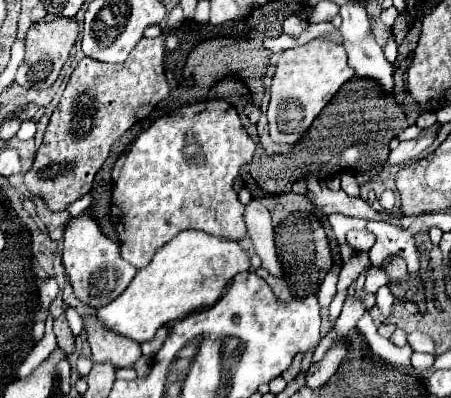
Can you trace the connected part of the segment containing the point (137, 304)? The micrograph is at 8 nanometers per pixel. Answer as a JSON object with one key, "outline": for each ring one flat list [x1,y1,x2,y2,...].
{"outline":[[184,230,160,248,146,268,136,272,130,286,116,300,98,308,96,318,114,334,142,344,154,338,158,328,170,320,182,320,196,310,214,306,224,286,248,268,250,258,238,242,222,240,200,230]]}

